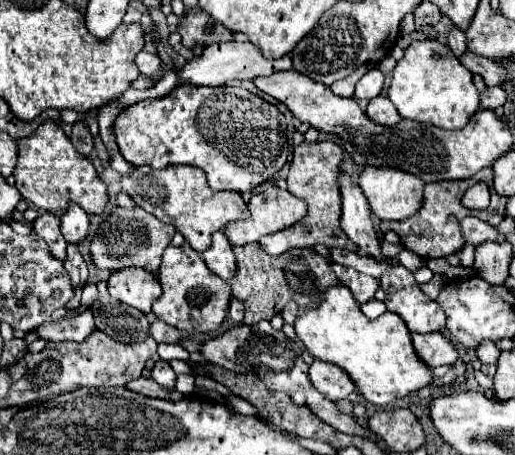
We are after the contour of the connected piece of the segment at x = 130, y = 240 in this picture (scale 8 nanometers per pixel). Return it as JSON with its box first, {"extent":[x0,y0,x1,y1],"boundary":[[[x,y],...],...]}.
{"extent":[91,208,175,274],"boundary":[[[117,208],[111,216],[103,216],[103,218],[105,222],[101,224],[99,234],[93,238],[93,244],[91,244],[95,266],[109,272],[129,268],[129,266],[141,266],[157,274],[161,264],[161,254],[171,244],[175,226],[159,222],[155,216],[147,214],[143,208],[135,208],[135,210]]]}

